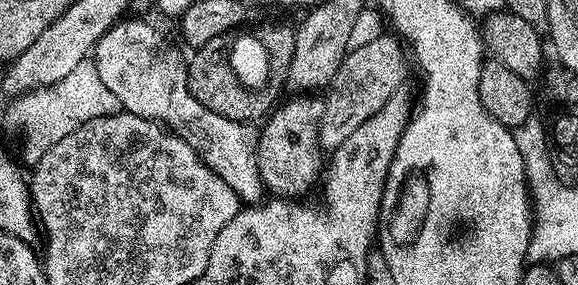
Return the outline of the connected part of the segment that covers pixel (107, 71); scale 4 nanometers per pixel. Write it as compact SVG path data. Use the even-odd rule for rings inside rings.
M145 18L129 19L122 19L109 28L91 53L104 85L115 94L124 111L156 120L173 135L183 138L197 157L227 182L238 200L249 206L256 205L263 193L257 165L258 129L252 123L223 118L207 110L203 102L189 93L189 70L180 54L161 52L161 36Z

